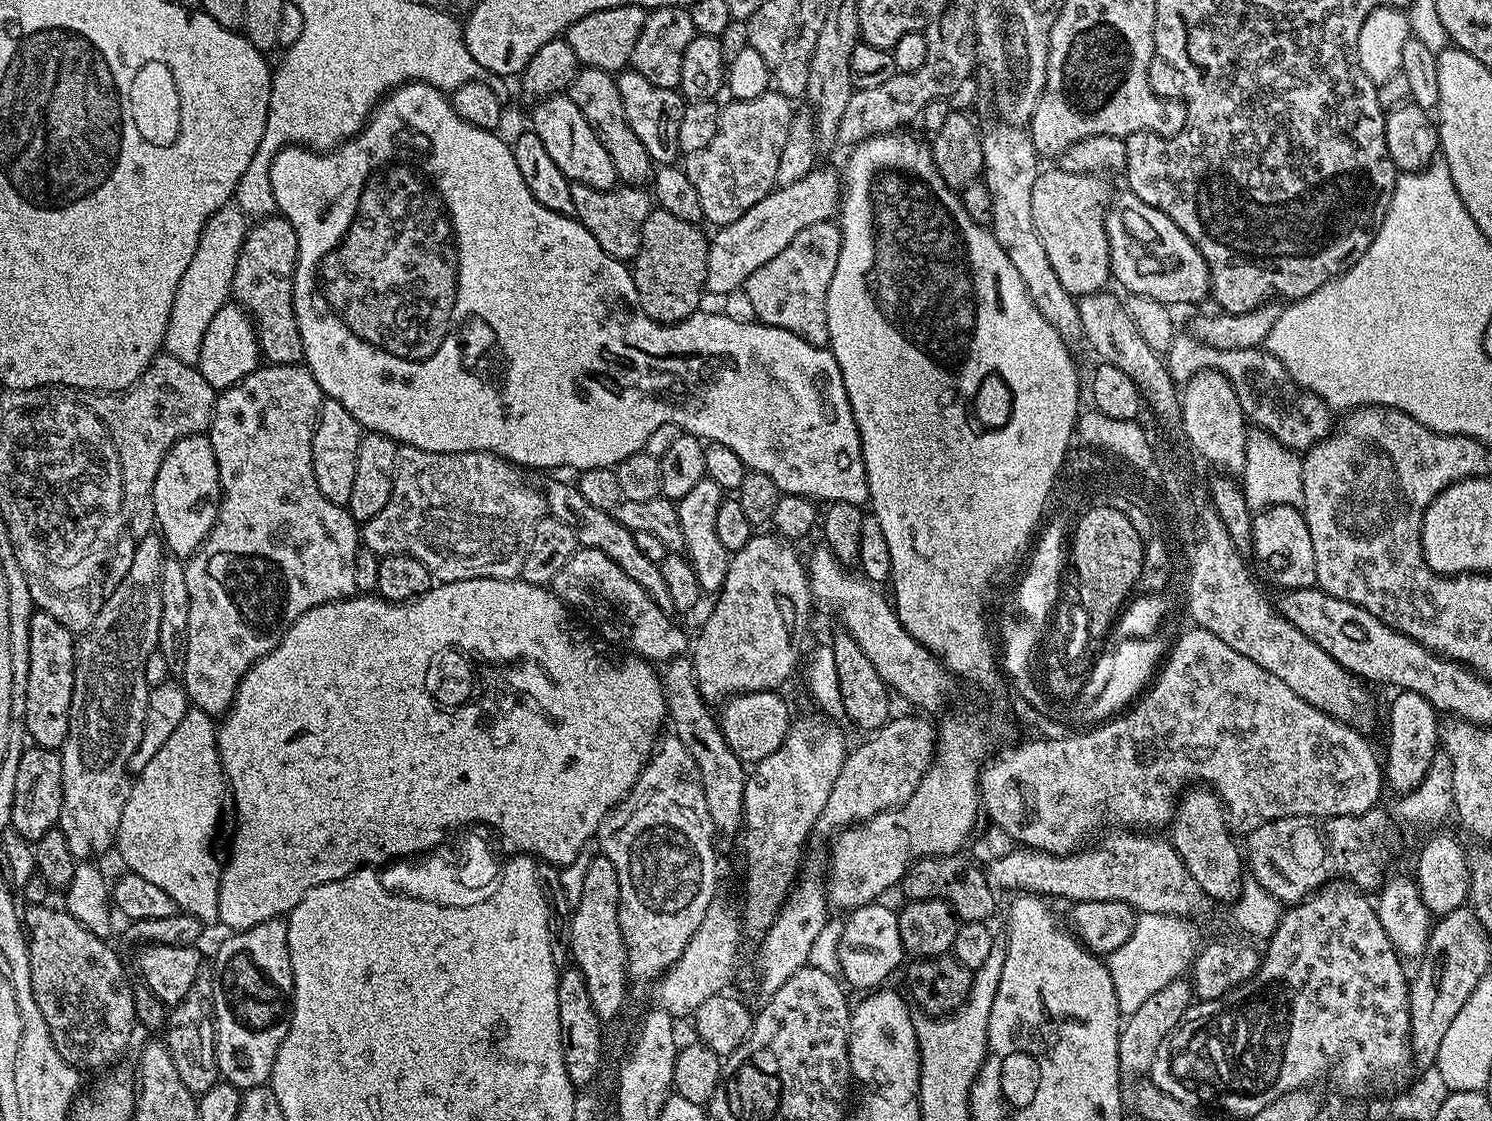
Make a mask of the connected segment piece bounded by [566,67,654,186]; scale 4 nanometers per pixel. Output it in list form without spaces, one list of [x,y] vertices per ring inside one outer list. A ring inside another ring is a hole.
[[[581,67],[576,77],[569,82],[566,94],[582,110],[582,118],[590,122],[590,130],[598,134],[598,142],[606,146],[606,154],[610,154],[610,162],[614,162],[617,181],[628,186],[644,186],[654,175],[654,161],[646,154],[646,146],[630,130],[630,122],[626,122],[626,110],[622,110],[622,94],[618,94],[616,76],[606,70]]]

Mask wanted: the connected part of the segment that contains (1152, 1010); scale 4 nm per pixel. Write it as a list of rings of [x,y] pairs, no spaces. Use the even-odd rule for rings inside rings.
[[[1181,978],[1170,982],[1170,986],[1162,986],[1158,994],[1154,994],[1149,1001],[1142,1002],[1142,1006],[1138,1006],[1138,1010],[1134,1010],[1134,1014],[1123,1021],[1118,1038],[1118,1062],[1125,1077],[1144,1078],[1151,1073],[1158,1046],[1177,1028],[1186,1010],[1192,1007],[1193,1003],[1194,993],[1191,983]]]

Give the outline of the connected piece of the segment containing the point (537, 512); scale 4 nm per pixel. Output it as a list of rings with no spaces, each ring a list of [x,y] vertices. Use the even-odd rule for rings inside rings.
[[[400,446],[393,492],[386,506],[362,524],[363,547],[374,550],[379,557],[406,554],[418,558],[418,562],[430,570],[433,581],[445,584],[478,578],[517,579],[522,562],[526,562],[530,554],[534,530],[538,530],[538,522],[549,515],[543,491],[539,487],[531,488],[523,475],[517,465],[493,452],[427,452]]]

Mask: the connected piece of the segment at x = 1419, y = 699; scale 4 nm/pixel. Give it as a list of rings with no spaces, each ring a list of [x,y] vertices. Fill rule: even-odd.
[[[1400,690],[1393,696],[1396,697],[1388,708],[1388,758],[1386,756],[1383,761],[1382,772],[1387,787],[1389,784],[1394,791],[1408,794],[1424,781],[1438,753],[1442,740],[1442,720],[1435,706],[1422,694]]]

